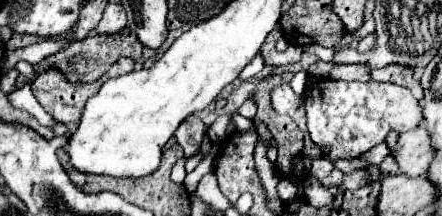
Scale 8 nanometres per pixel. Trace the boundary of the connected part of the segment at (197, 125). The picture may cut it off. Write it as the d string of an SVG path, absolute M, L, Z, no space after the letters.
M191 115L185 123L181 123L181 127L175 131L177 143L183 147L185 157L193 157L201 151L201 143L205 139L205 125L203 121L199 121L199 117Z

